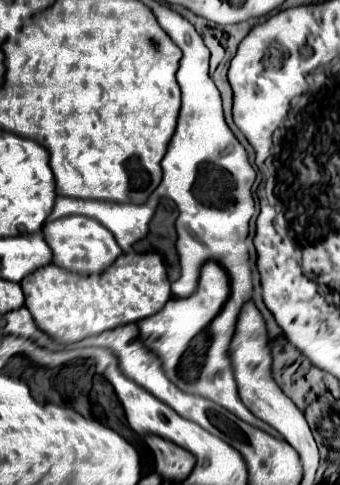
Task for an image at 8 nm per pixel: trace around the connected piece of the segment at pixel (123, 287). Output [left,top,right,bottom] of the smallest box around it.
[20,252,172,344]

